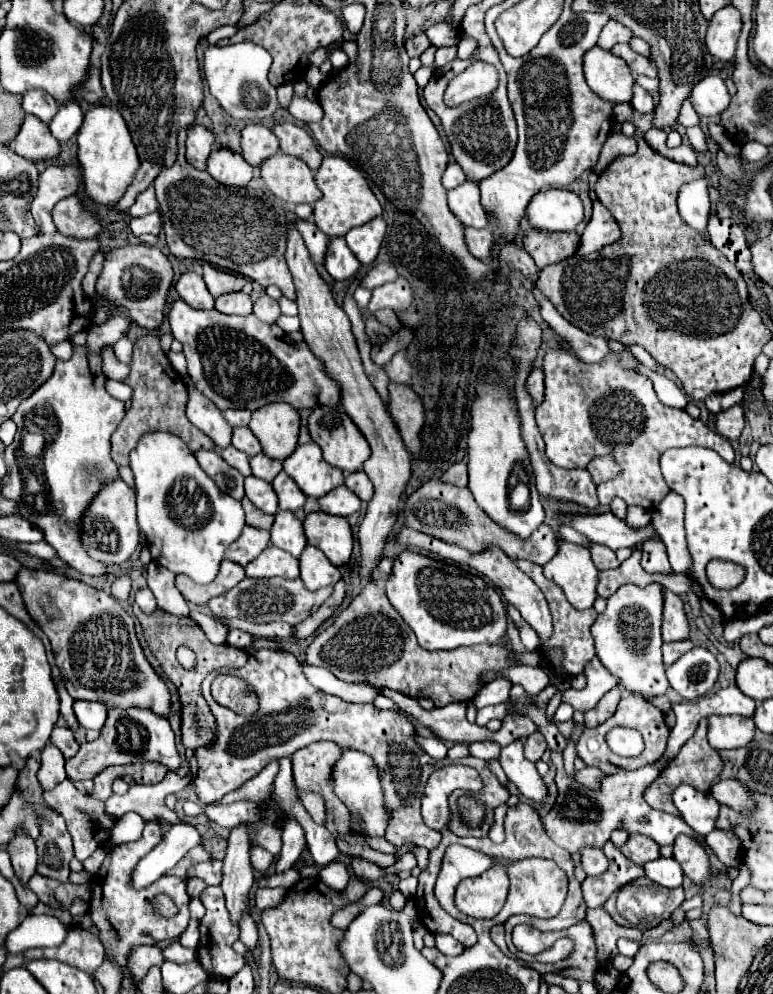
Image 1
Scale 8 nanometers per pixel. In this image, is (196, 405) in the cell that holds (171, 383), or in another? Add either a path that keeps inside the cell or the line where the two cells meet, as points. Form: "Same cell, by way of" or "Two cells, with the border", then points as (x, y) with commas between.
Two cells, with the border (184, 377), (184, 383), (188, 392), (187, 418), (191, 424), (194, 424), (201, 432), (204, 432), (211, 438), (215, 443), (216, 449)

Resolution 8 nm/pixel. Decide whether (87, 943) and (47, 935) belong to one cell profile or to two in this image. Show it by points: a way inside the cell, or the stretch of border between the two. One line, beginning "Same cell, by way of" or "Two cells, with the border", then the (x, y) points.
Two cells, with the border (23, 955), (27, 950), (30, 949), (60, 946), (67, 939), (67, 934), (70, 932), (71, 926)

